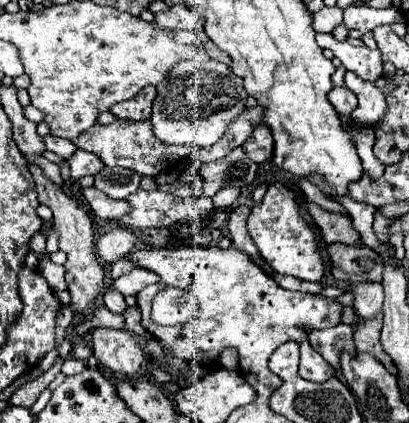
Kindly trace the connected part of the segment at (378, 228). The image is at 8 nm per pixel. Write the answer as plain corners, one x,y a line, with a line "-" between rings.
376,211
376,215
374,215
374,233
376,233
376,237
380,239
380,241
384,241
384,243
388,243
388,239
390,239
390,235
388,235
388,231
386,231
386,225
390,223
390,219
388,217
384,217
384,215
380,215
378,211

